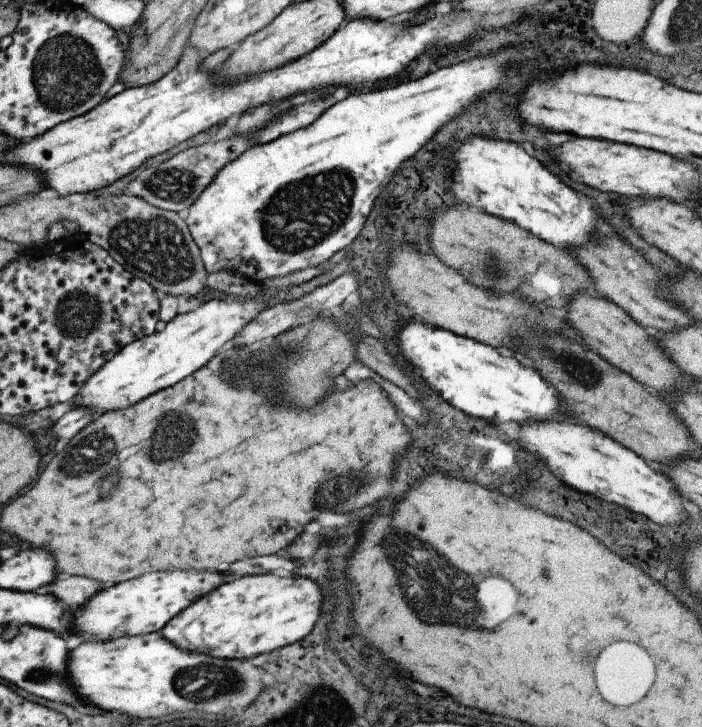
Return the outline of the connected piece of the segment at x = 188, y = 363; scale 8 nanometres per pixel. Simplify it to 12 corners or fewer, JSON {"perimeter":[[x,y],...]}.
{"perimeter":[[213,299],[131,342],[73,398],[100,416],[174,386],[266,308]]}

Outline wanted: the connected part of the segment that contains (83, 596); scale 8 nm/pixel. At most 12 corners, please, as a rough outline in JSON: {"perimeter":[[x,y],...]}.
{"perimeter":[[60,578],[50,592],[70,608],[78,608],[100,590],[88,578]]}

